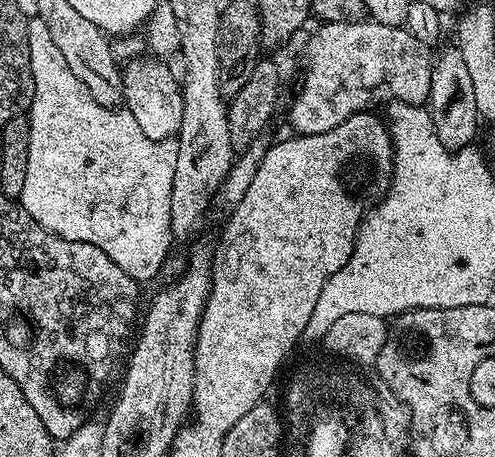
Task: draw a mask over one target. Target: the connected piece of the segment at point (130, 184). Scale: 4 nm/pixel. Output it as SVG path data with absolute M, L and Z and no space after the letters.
M32 18L27 31L31 47L33 102L27 116L31 127L31 151L27 151L27 179L19 203L47 231L68 241L91 243L138 283L149 281L164 265L171 242L171 191L175 183L177 142L147 139L143 127L127 111L101 105L67 67L59 47L51 39L43 19Z

